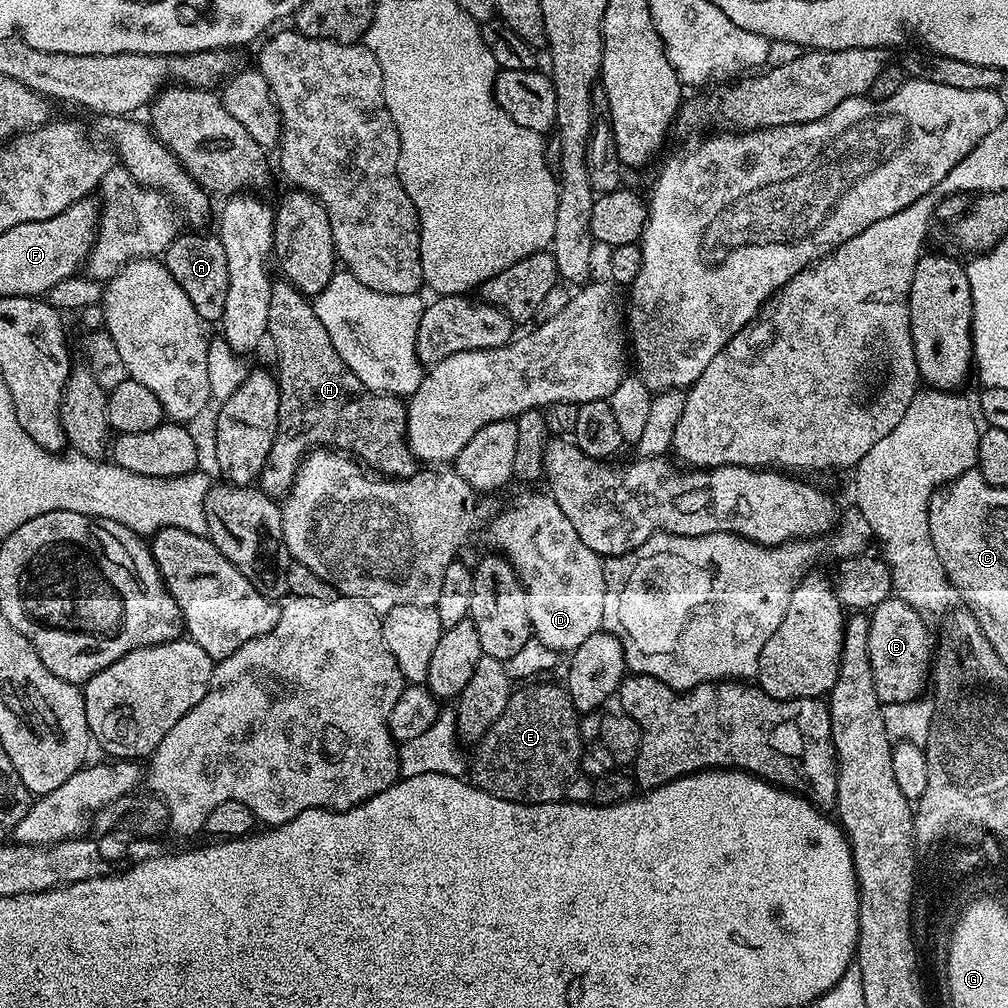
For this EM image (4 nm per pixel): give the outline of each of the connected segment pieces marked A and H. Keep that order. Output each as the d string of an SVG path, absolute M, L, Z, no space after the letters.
M188 230L177 234L174 242L162 254L162 262L170 270L174 282L186 290L190 306L200 316L201 321L219 322L226 310L226 290L230 286L230 274L226 274L226 250L222 250L219 235L204 230Z
M283 278L277 279L270 290L267 339L270 344L272 340L272 348L276 351L275 371L278 373L280 401L277 433L274 434L273 445L258 477L260 491L273 498L287 496L301 460L317 446L331 446L349 453L373 473L385 478L407 478L418 471L418 461L408 445L407 403L399 396L374 392L359 381L357 374L339 357L309 297Z

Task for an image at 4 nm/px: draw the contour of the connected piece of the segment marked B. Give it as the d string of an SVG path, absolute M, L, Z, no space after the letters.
M889 598L877 608L871 609L870 622L870 670L874 674L874 686L881 705L910 702L921 695L924 683L929 683L930 673L934 668L934 632L927 628L925 617L914 610L904 600Z

